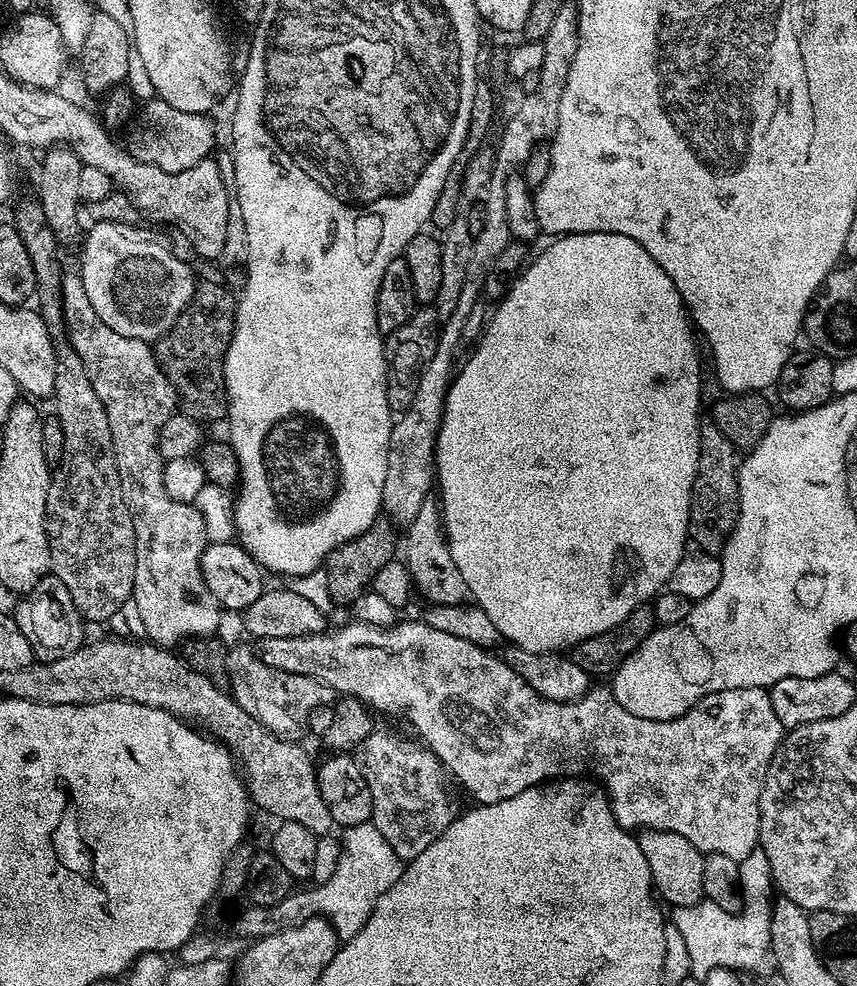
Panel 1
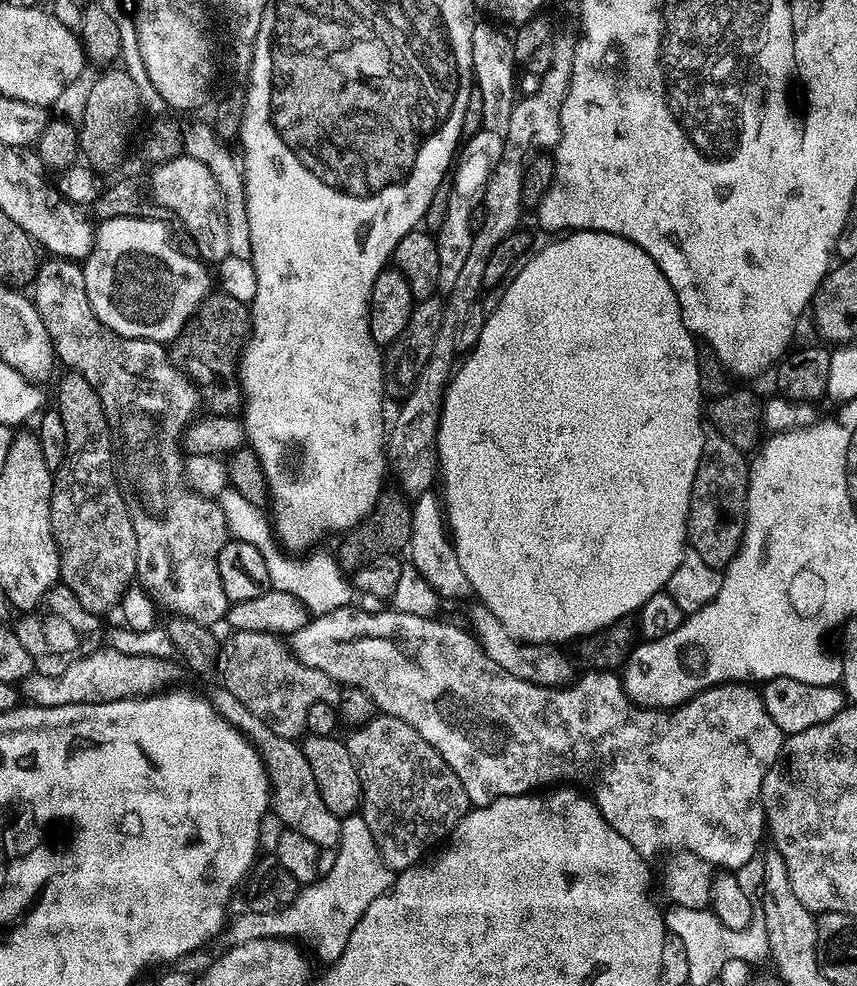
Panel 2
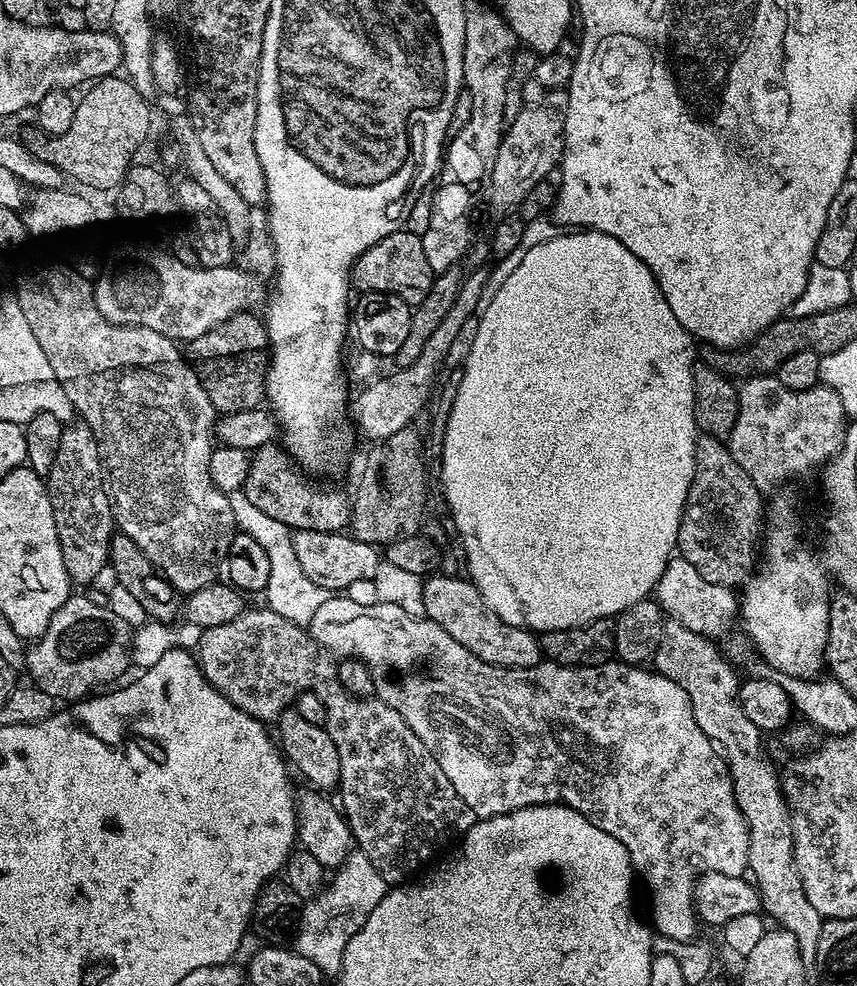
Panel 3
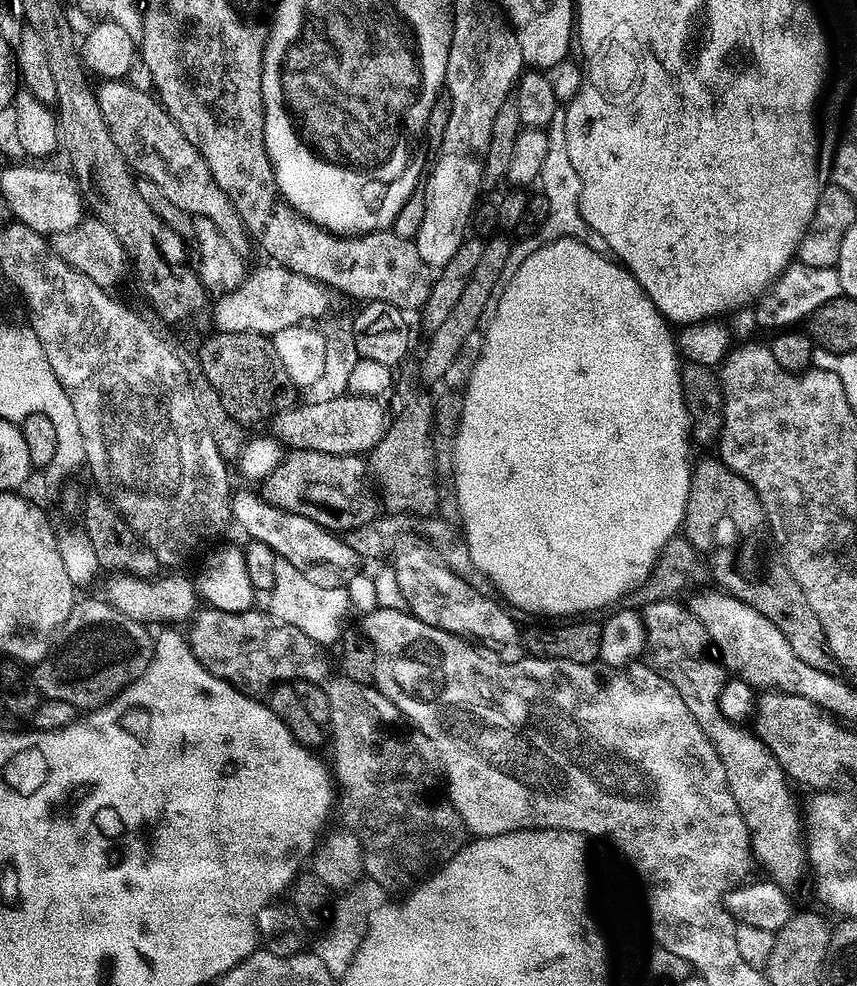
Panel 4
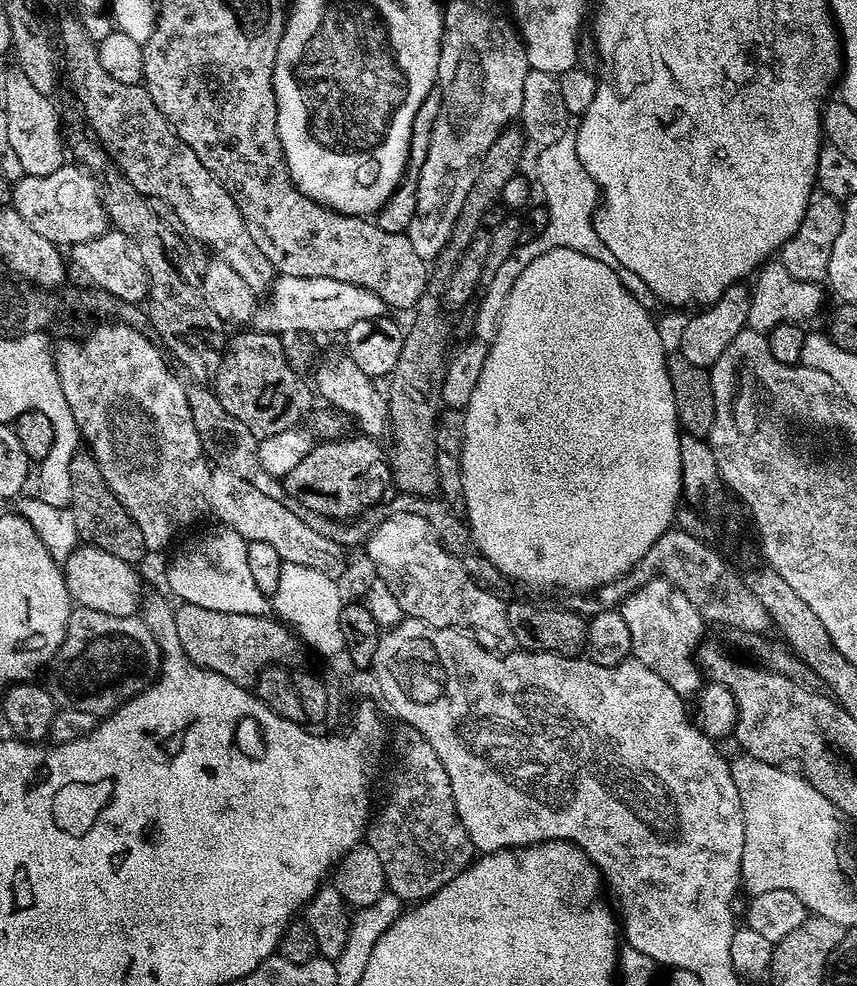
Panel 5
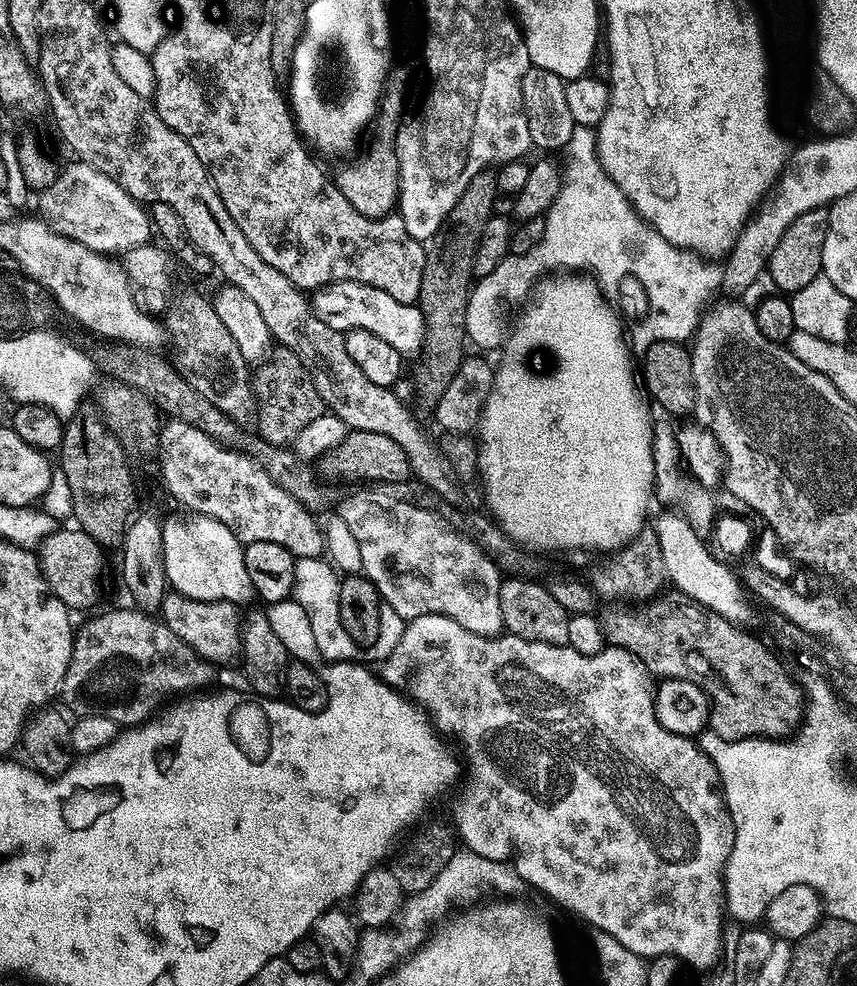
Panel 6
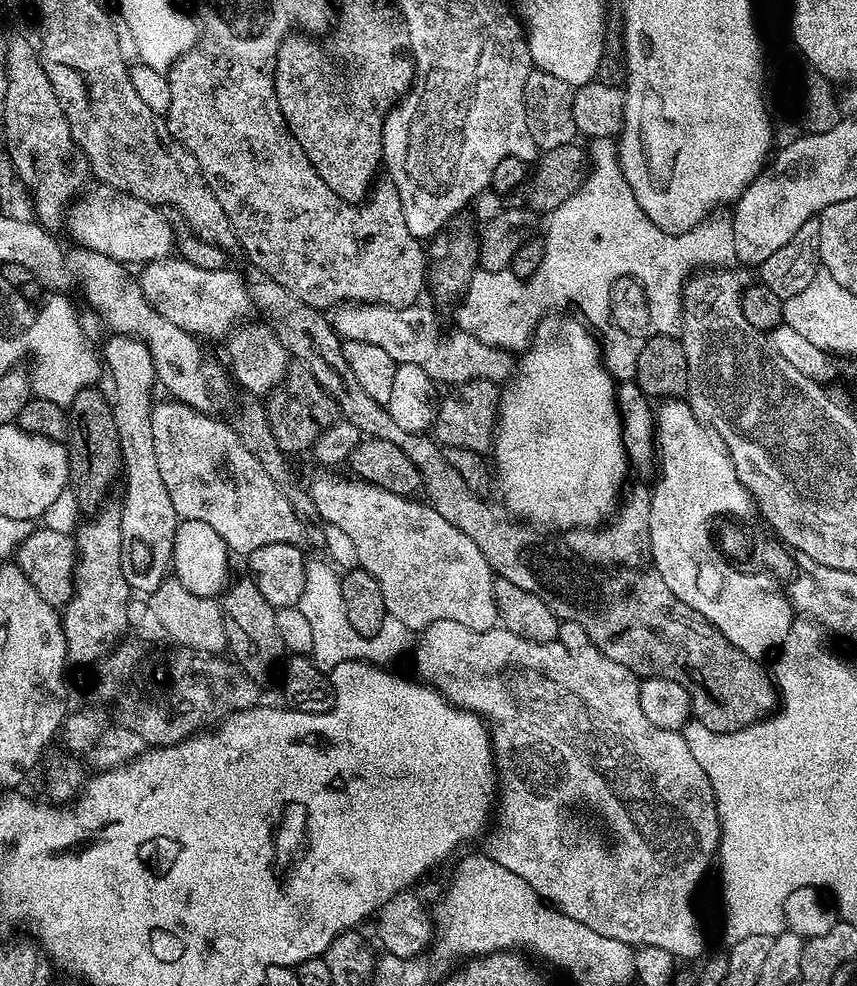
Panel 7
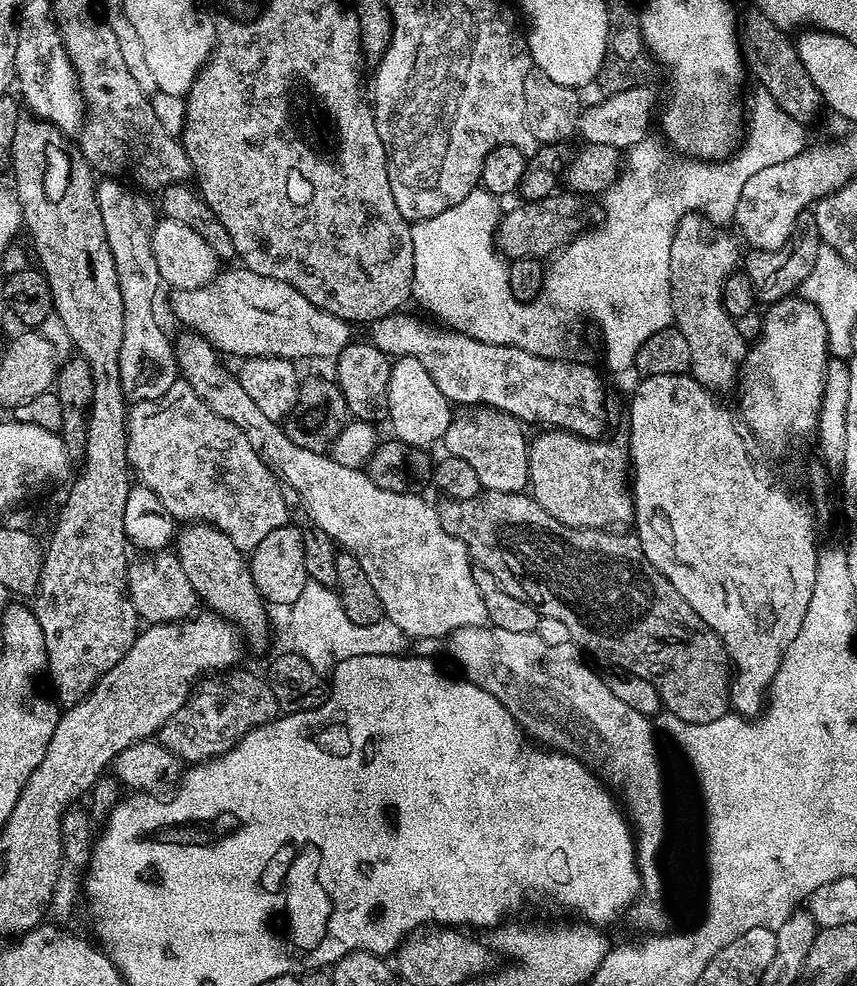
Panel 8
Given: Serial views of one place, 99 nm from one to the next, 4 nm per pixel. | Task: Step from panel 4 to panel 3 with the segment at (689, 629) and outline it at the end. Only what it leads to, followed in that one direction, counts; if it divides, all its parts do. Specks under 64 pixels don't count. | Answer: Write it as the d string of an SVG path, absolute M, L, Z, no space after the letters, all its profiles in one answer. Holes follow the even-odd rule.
M667 621L652 666L661 676L677 682L686 691L696 723L719 748L728 773L732 775L736 801L748 823L748 872L756 875L754 883L760 893L763 911L769 917L772 915L779 927L798 938L802 962L805 966L812 966L816 963L816 943L818 934L822 934L825 917L810 906L810 898L806 898L806 890L802 890L802 878L798 878L792 845L792 819L784 801L784 791L780 789L781 773L764 752L764 736L760 728L750 722L742 710L739 699L742 680L737 669L730 660L722 659L713 644L709 637L687 630L676 621Z

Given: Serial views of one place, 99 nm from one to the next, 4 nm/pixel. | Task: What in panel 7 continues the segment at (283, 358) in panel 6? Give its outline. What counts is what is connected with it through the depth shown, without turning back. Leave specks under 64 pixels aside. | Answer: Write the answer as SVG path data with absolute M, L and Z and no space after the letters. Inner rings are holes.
M303 362L293 363L291 367L289 367L283 382L267 397L266 407L268 409L270 430L274 430L274 438L278 442L280 449L286 454L293 454L292 452L307 453L312 449L318 437L322 435L330 425L341 419L340 407L334 402L334 398L330 398L330 394L326 394L322 390L322 386L314 378L314 374L310 374L308 365Z

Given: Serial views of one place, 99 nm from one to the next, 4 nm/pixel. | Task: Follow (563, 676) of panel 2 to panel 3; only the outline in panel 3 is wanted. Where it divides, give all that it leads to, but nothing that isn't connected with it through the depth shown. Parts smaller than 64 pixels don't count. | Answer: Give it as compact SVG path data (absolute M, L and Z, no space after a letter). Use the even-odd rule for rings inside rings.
M432 574L424 580L424 616L433 620L454 642L462 642L470 654L482 658L482 662L499 668L533 668L541 663L539 639L526 628L510 626L486 606L482 594L471 580L456 576L438 576Z

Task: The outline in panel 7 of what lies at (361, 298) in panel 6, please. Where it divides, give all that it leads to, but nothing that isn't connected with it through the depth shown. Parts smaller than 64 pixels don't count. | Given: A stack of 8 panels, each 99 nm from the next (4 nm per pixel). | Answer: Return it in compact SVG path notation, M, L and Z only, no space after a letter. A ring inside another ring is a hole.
M349 302L331 309L330 319L336 333L344 340L371 342L373 346L386 350L397 365L413 363L439 385L455 386L470 380L490 380L502 384L511 377L516 360L507 349L484 343L459 330L452 331L452 334L442 332L433 310L422 305L395 308L385 304Z

